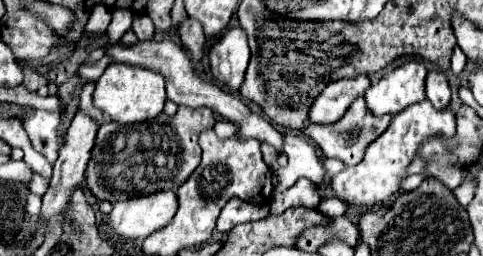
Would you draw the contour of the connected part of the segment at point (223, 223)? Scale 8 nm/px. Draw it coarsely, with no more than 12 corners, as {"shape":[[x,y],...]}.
{"shape":[[232,198],[220,212],[216,230],[230,232],[262,220],[268,206]]}

